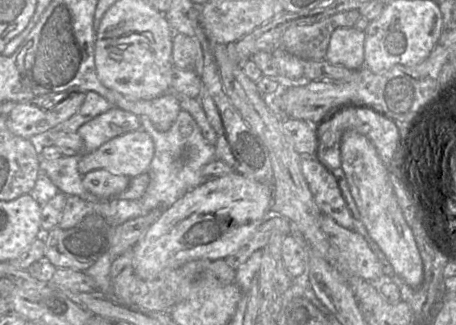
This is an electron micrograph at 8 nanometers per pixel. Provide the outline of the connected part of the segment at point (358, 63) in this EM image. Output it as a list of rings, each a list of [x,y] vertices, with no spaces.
[[[341,27],[330,37],[325,60],[351,70],[364,67],[365,33],[354,27]]]

